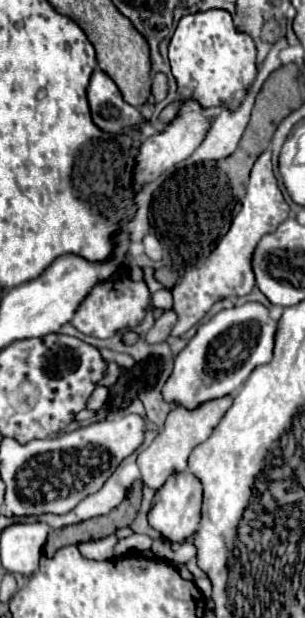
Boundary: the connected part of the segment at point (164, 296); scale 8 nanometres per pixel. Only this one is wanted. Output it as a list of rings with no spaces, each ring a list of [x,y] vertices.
[[[166,288],[158,290],[152,295],[152,305],[161,310],[168,310],[172,308],[173,298],[171,291]]]

